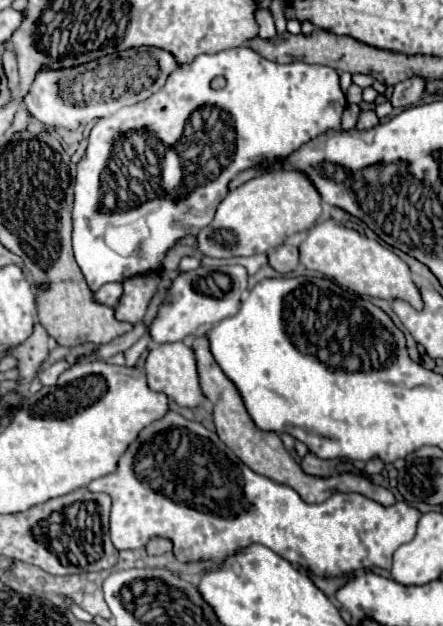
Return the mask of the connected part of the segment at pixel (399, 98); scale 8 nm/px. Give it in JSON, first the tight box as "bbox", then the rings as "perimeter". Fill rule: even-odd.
{"bbox":[390,78,424,108],"perimeter":[[[410,78],[410,80],[404,80],[394,86],[394,94],[392,94],[390,102],[394,108],[410,108],[420,100],[422,94],[424,94],[424,80]]]}

